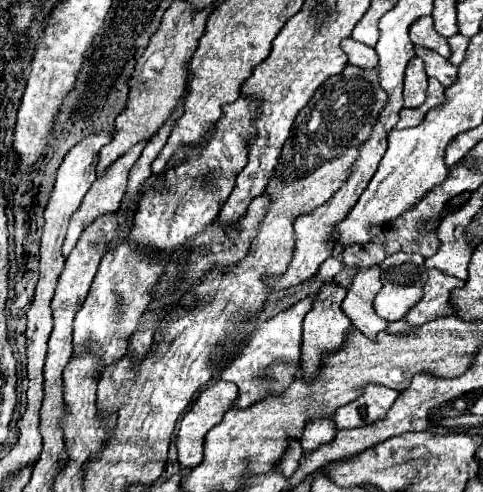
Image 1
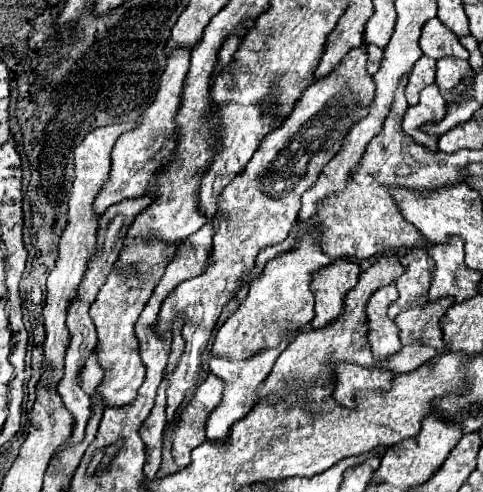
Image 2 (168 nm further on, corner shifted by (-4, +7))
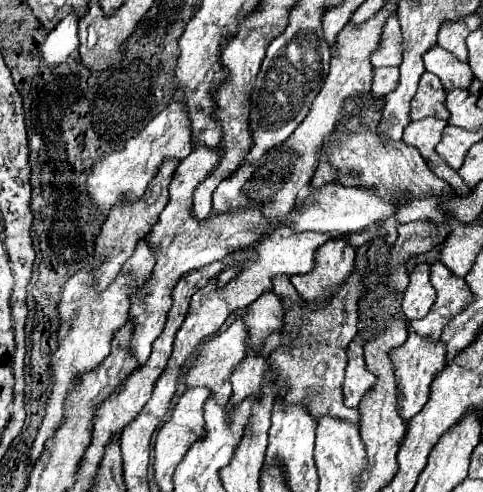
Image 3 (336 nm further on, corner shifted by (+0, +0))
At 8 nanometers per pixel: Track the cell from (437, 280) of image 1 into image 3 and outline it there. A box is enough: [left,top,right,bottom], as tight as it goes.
[390,332,446,422]

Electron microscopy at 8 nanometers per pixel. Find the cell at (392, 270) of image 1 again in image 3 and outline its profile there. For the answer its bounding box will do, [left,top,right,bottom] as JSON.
[402,264,436,320]

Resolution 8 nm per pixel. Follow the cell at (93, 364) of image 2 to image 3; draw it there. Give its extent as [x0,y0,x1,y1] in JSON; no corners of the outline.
[28,240,154,472]

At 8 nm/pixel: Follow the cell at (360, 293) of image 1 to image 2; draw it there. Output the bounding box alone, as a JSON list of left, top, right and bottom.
[368,285,400,361]

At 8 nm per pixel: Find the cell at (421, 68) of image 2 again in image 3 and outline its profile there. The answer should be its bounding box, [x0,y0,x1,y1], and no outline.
[410,72,448,120]

